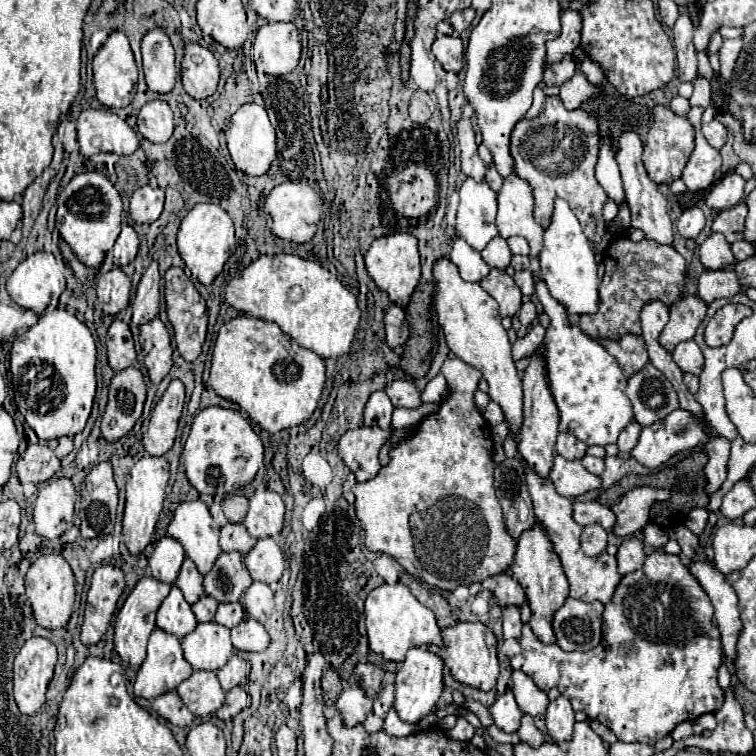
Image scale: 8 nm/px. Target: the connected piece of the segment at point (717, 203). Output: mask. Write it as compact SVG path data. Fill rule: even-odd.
M736 172L724 176L706 196L706 206L716 210L716 212L724 212L728 208L734 208L736 204L740 204L742 194L744 194L744 178L738 176Z

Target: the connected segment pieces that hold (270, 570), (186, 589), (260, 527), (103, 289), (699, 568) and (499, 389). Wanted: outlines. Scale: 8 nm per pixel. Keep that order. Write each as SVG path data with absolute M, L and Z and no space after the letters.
M260 538L244 558L246 568L254 580L276 582L284 572L284 556L274 538Z
M190 558L184 560L184 564L180 568L180 574L176 578L176 586L182 590L188 604L194 604L204 594L202 574L196 570L196 564Z
M258 488L250 498L250 508L244 518L244 526L254 538L276 536L284 524L284 502L268 488Z
M120 268L104 274L96 284L104 314L118 314L120 310L124 310L130 304L130 288L130 278Z
M692 560L688 564L688 570L692 572L692 576L696 576L700 586L712 600L714 618L718 622L720 636L722 636L724 654L728 660L736 662L736 644L742 634L742 620L740 620L736 590L710 560L702 560L702 562Z
M440 256L434 262L432 270L438 288L434 296L434 308L438 314L438 324L444 330L448 348L466 364L480 368L484 380L490 386L488 396L496 404L500 404L514 436L518 436L522 420L522 380L518 378L518 370L510 354L512 344L508 342L508 334L500 324L502 316L496 308L496 300L488 292L484 292L478 282L464 282L458 274L458 268L448 256Z

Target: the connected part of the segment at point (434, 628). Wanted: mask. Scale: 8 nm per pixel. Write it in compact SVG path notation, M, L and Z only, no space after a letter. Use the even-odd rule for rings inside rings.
M396 582L396 584L382 584L374 588L364 606L364 616L366 616L366 628L368 628L368 640L370 640L370 650L376 654L382 654L386 660L402 662L404 654L414 648L414 646L428 646L436 644L442 646L442 636L440 628L436 624L434 612L420 604L408 586Z

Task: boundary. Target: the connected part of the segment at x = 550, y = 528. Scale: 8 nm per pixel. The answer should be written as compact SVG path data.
M524 466L524 468L526 468L526 482L528 482L528 490L530 490L532 502L534 502L536 518L538 518L538 522L542 522L542 526L548 532L550 540L554 542L556 554L562 560L566 578L570 582L570 598L578 598L578 600L584 600L584 602L600 600L602 604L608 604L612 594L614 594L614 590L616 590L616 584L620 582L620 574L616 570L616 558L608 556L606 552L602 552L598 558L586 556L582 552L582 548L580 548L582 526L572 520L572 502L568 498L560 496L554 490L550 480L542 480L528 466Z

